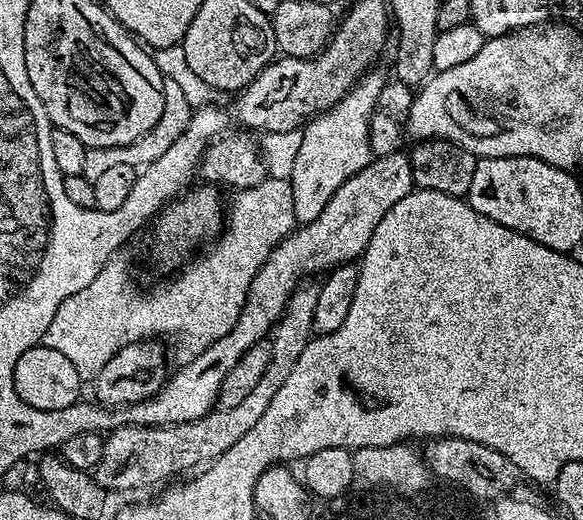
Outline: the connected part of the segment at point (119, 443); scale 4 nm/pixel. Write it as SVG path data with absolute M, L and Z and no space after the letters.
M300 289L290 294L286 310L272 330L266 379L256 387L256 391L252 391L252 395L244 399L244 403L231 409L215 408L200 419L191 421L175 421L160 426L119 424L103 440L100 461L92 471L94 482L99 488L126 493L129 489L146 489L149 485L161 486L174 479L169 477L174 477L177 473L189 474L199 467L209 465L217 457L224 455L224 451L228 451L232 443L240 443L240 439L244 439L244 435L248 435L248 431L256 427L260 415L268 411L268 403L276 399L276 391L280 391L280 387L288 383L288 375L292 375L296 363L300 363L304 347L308 347L308 343L315 336L314 312L318 294Z

